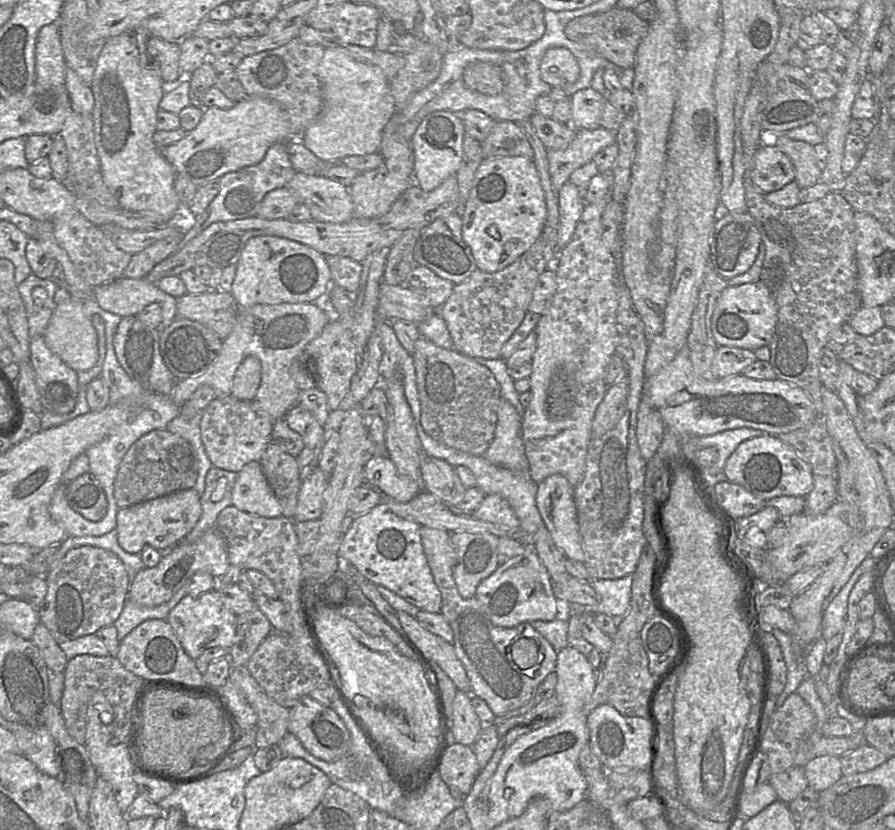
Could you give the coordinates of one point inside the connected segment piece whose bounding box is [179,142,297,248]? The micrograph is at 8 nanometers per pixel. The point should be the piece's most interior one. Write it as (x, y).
(240, 193)

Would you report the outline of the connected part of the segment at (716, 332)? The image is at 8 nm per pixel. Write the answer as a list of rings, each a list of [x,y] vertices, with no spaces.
[[[761,281],[728,285],[715,305],[711,329],[717,346],[732,346],[754,351],[768,346],[777,323],[777,305],[768,287]]]

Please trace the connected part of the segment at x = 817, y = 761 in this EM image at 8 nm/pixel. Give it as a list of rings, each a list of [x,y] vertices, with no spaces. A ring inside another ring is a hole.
[[[832,755],[814,757],[803,769],[808,785],[817,792],[829,788],[843,776],[840,757]]]

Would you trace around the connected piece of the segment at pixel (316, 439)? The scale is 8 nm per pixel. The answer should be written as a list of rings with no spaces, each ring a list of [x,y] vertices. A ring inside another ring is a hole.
[[[293,405],[285,413],[284,419],[288,426],[302,437],[305,447],[315,448],[324,438],[323,426],[305,408]]]

